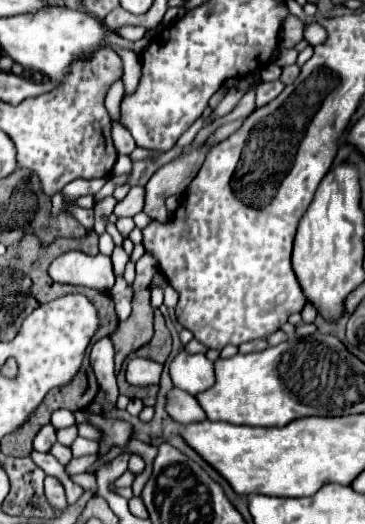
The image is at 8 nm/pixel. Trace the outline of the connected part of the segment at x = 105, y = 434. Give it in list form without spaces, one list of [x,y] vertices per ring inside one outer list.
[[[88,410],[90,414],[90,424],[98,426],[102,430],[102,442],[100,442],[100,452],[108,452],[112,444],[126,444],[132,434],[132,426],[128,426],[124,420],[106,420],[104,416],[96,416]]]

